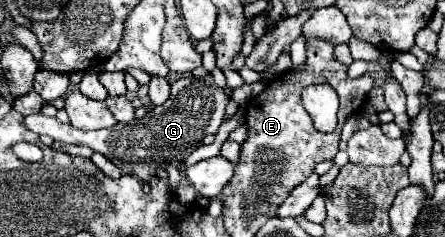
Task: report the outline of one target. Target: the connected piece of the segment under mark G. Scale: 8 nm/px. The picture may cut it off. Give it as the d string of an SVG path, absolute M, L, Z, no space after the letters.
M208 74L206 78L180 78L172 84L172 94L170 102L164 106L154 108L150 114L146 114L140 120L132 120L126 124L116 124L112 128L96 130L96 132L84 132L76 130L70 124L62 124L56 118L48 118L44 114L30 114L24 116L24 126L42 136L50 136L54 142L64 142L64 144L82 144L90 146L94 152L104 154L106 158L112 158L116 166L124 170L124 174L136 174L144 180L156 174L156 168L166 168L166 164L180 164L186 160L198 146L202 146L202 138L208 134L216 134L224 110L228 106L228 96L226 92L216 86L214 78Z

